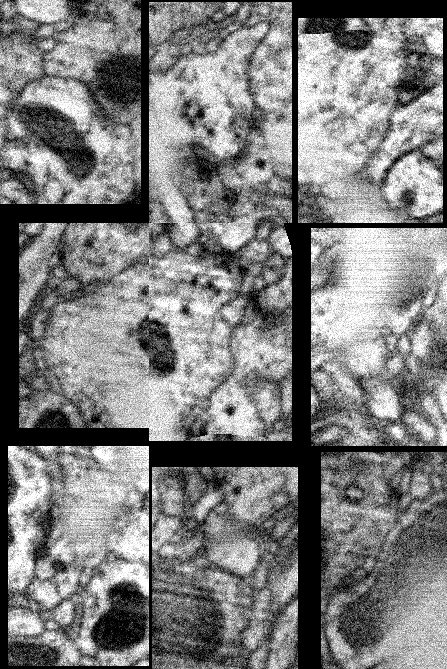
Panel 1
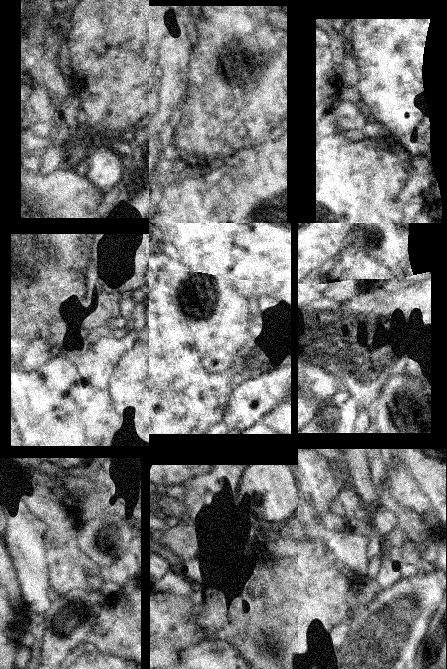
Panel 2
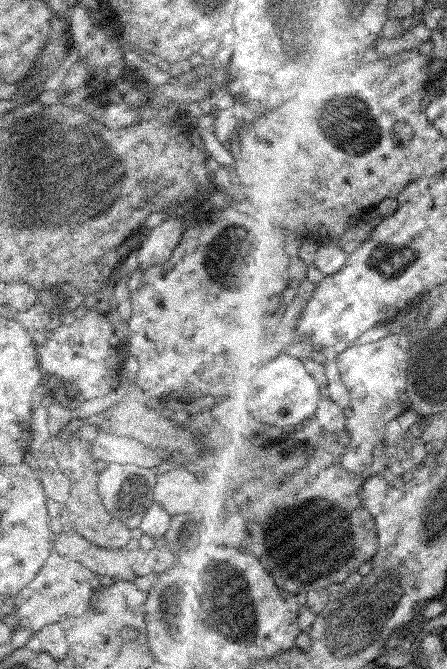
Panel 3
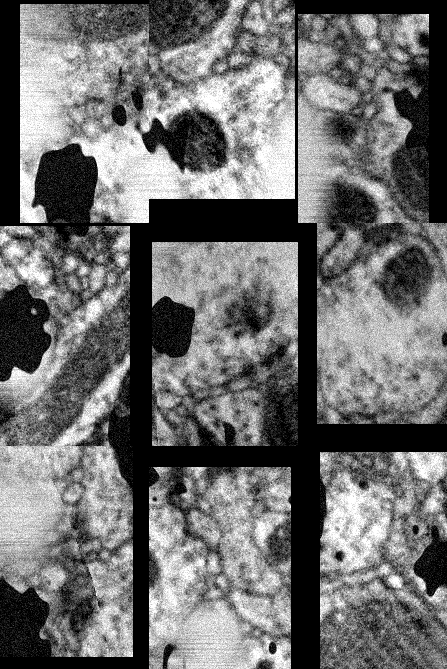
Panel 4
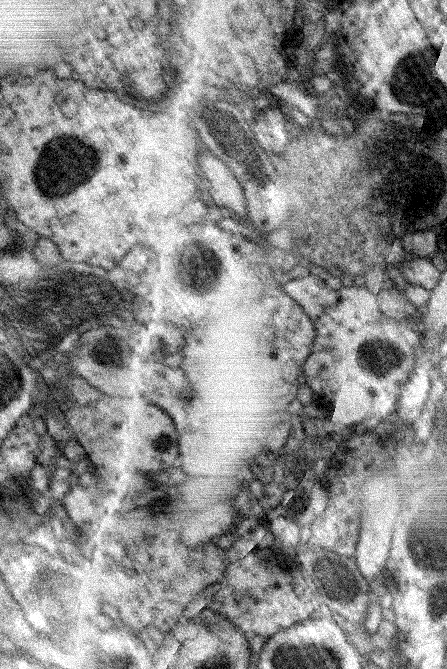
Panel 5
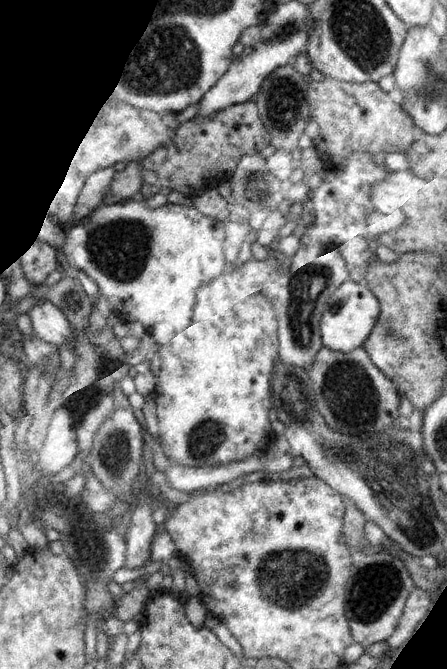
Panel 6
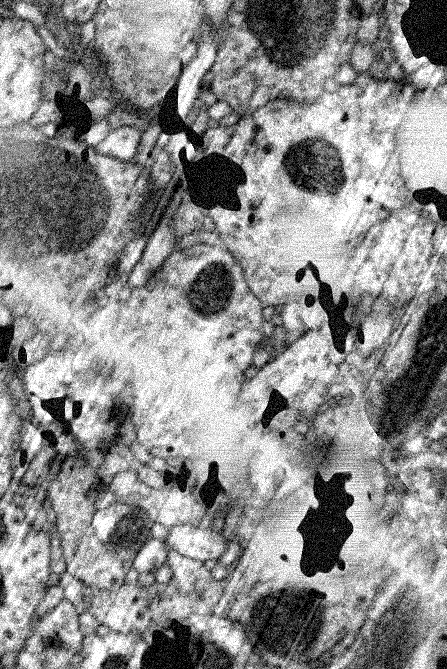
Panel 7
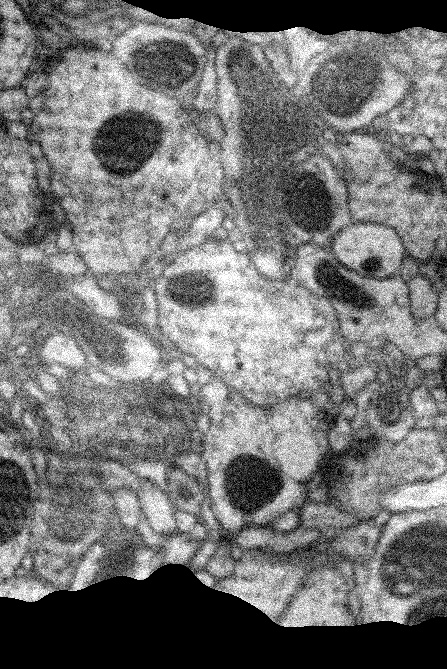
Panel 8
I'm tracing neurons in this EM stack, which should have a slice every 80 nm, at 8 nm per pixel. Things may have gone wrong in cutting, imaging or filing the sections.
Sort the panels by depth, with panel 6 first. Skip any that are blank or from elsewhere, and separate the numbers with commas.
6, 8, 5, 2, 1, 7, 4, 3

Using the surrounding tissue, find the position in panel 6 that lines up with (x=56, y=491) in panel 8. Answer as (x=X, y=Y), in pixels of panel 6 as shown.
(x=0, y=401)

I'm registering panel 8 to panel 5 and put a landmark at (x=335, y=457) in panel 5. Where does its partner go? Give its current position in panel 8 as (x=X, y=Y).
(x=353, y=444)

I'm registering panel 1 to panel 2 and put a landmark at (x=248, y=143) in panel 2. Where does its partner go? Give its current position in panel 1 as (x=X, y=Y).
(x=135, y=259)

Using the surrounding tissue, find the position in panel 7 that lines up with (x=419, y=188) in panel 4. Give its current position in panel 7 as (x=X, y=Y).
(x=275, y=636)

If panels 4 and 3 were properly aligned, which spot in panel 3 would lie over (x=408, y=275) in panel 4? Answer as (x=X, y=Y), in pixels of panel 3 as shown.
(x=232, y=252)

